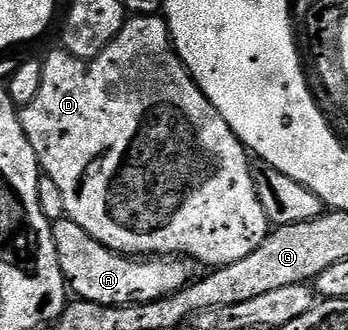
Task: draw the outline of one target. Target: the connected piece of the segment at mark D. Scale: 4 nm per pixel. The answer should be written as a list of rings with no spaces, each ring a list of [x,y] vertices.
[[[128,16],[127,22],[121,27],[119,34],[91,61],[82,61],[80,57],[75,57],[66,51],[58,52],[59,53],[51,53],[48,57],[44,56],[42,58],[43,74],[41,75],[41,87],[37,91],[37,99],[33,99],[33,103],[22,106],[19,118],[23,124],[25,135],[37,155],[40,170],[42,170],[49,179],[53,179],[53,183],[57,183],[57,188],[61,190],[61,199],[65,199],[65,211],[67,212],[69,220],[77,223],[77,227],[85,227],[85,231],[89,231],[89,235],[93,235],[93,239],[97,239],[97,243],[101,243],[105,248],[113,250],[114,253],[122,253],[124,255],[182,255],[184,258],[190,259],[200,266],[207,265],[203,267],[218,267],[228,265],[229,263],[237,263],[237,259],[245,259],[245,255],[250,255],[252,251],[257,251],[257,247],[261,247],[261,243],[267,238],[273,226],[265,215],[265,207],[261,207],[261,199],[257,199],[257,191],[255,190],[255,184],[253,183],[253,177],[251,175],[253,168],[252,158],[249,156],[248,149],[239,142],[237,135],[229,127],[229,123],[225,123],[225,119],[221,119],[221,115],[215,110],[213,103],[209,103],[206,95],[199,90],[199,84],[192,79],[191,73],[184,67],[183,60],[179,58],[178,53],[175,52],[171,44],[171,33],[168,31],[166,20],[164,20],[162,16]]]

